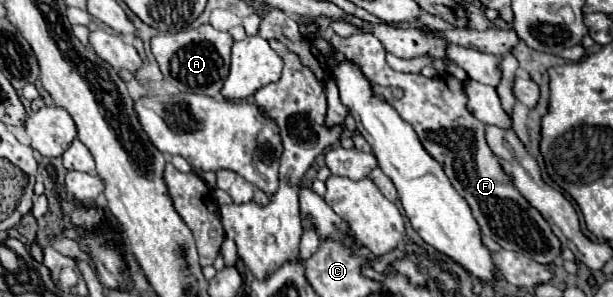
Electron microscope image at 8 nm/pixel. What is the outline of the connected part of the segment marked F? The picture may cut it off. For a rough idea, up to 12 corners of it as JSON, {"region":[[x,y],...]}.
{"region":[[333,34],[467,200],[483,236],[541,264],[559,238],[511,184],[461,80],[391,70]]}

